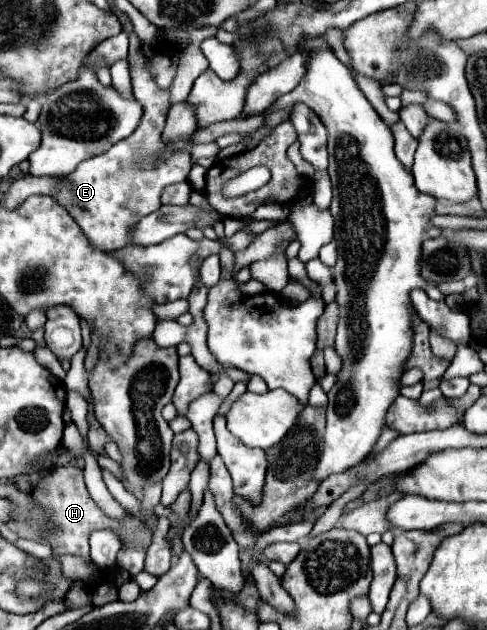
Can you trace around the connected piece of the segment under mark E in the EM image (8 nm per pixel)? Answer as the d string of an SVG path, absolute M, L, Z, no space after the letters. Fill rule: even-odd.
M130 33L130 77L134 97L142 103L144 115L138 129L110 147L106 153L82 161L74 173L70 173L60 189L52 195L58 205L66 207L86 237L104 251L116 251L132 243L132 225L144 215L160 209L160 193L166 185L180 183L188 177L192 167L188 149L172 151L162 145L162 131L170 109L170 91L160 89L154 81L150 61L142 53L142 41L136 33ZM150 155L162 155L164 159L150 161Z

